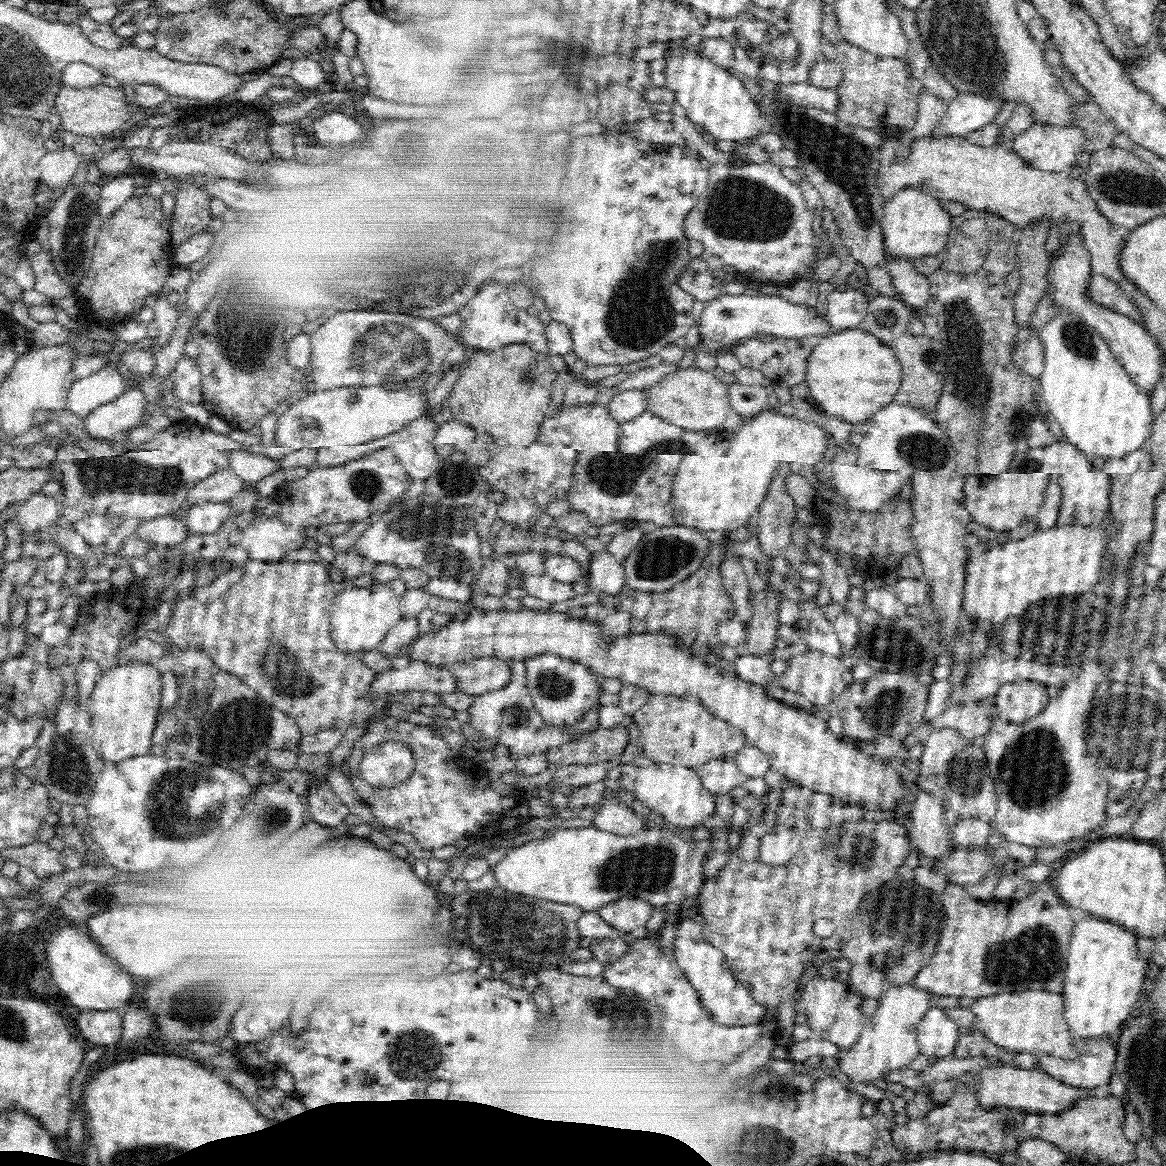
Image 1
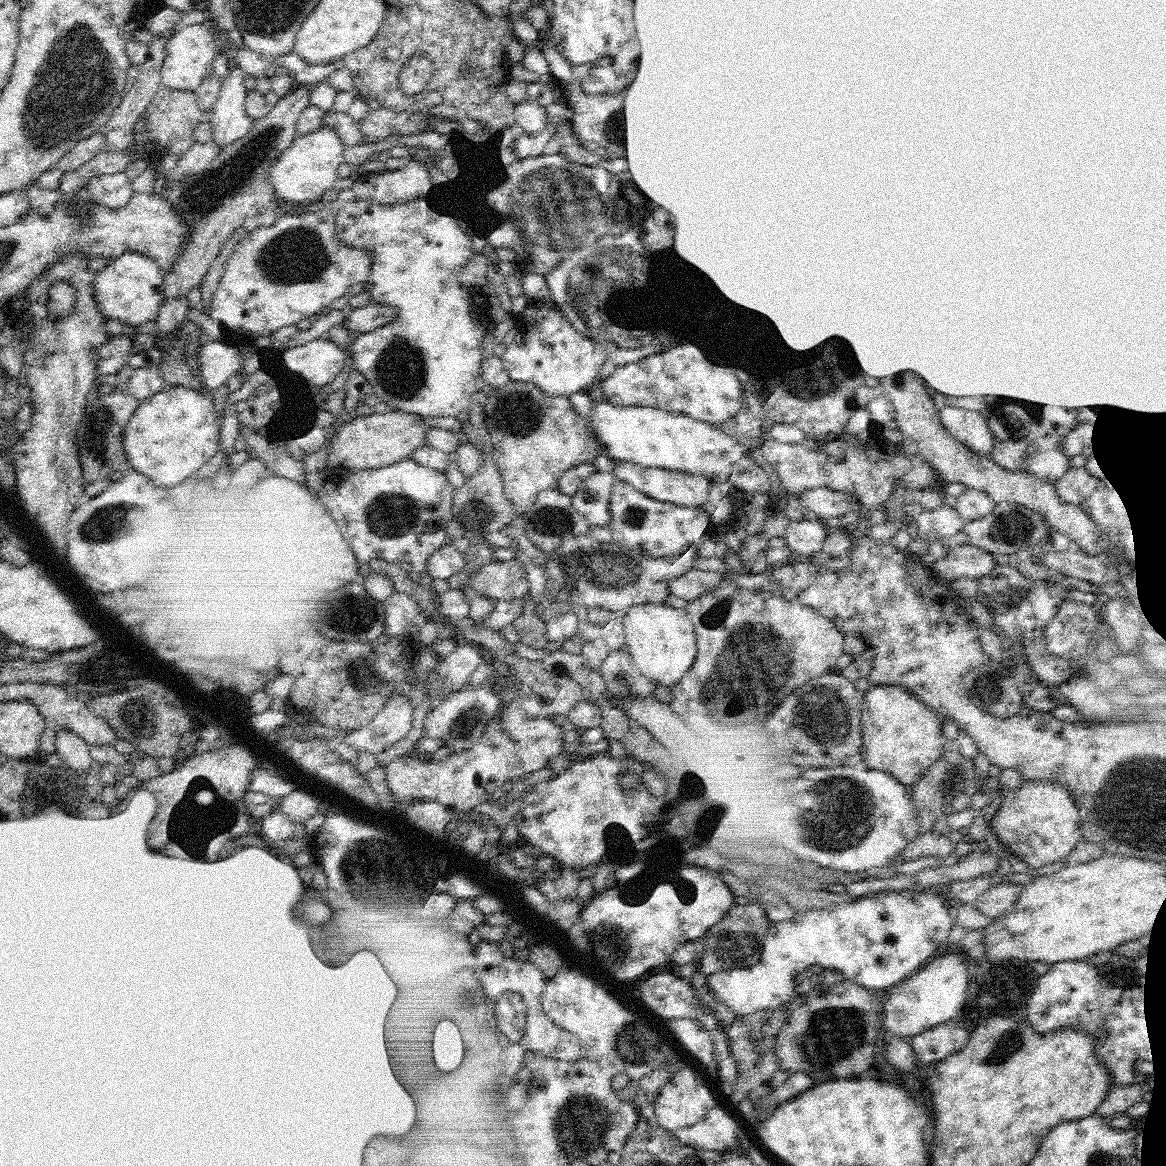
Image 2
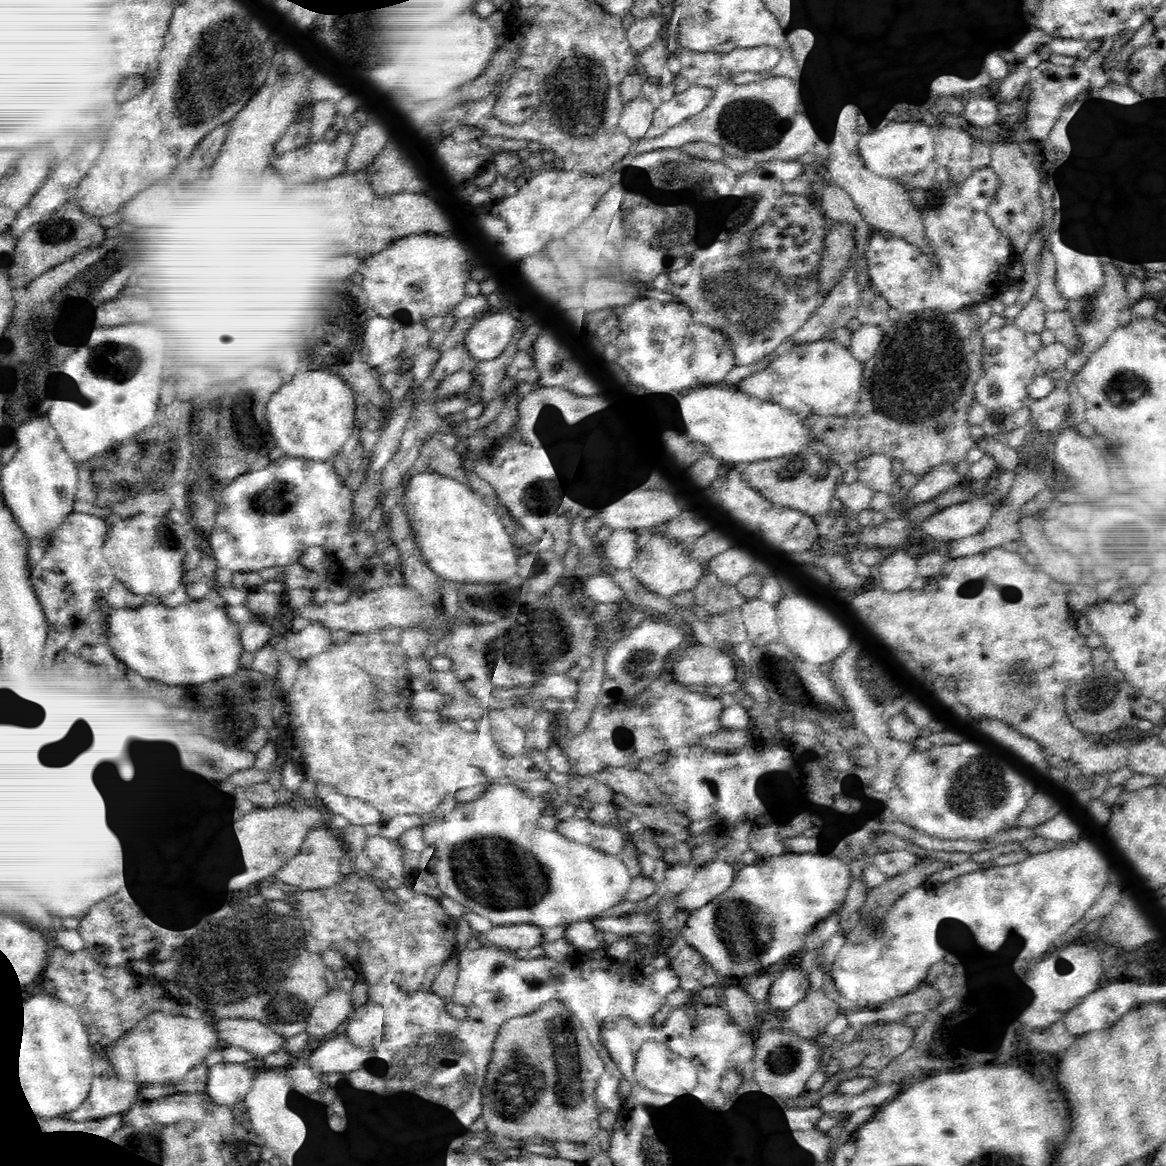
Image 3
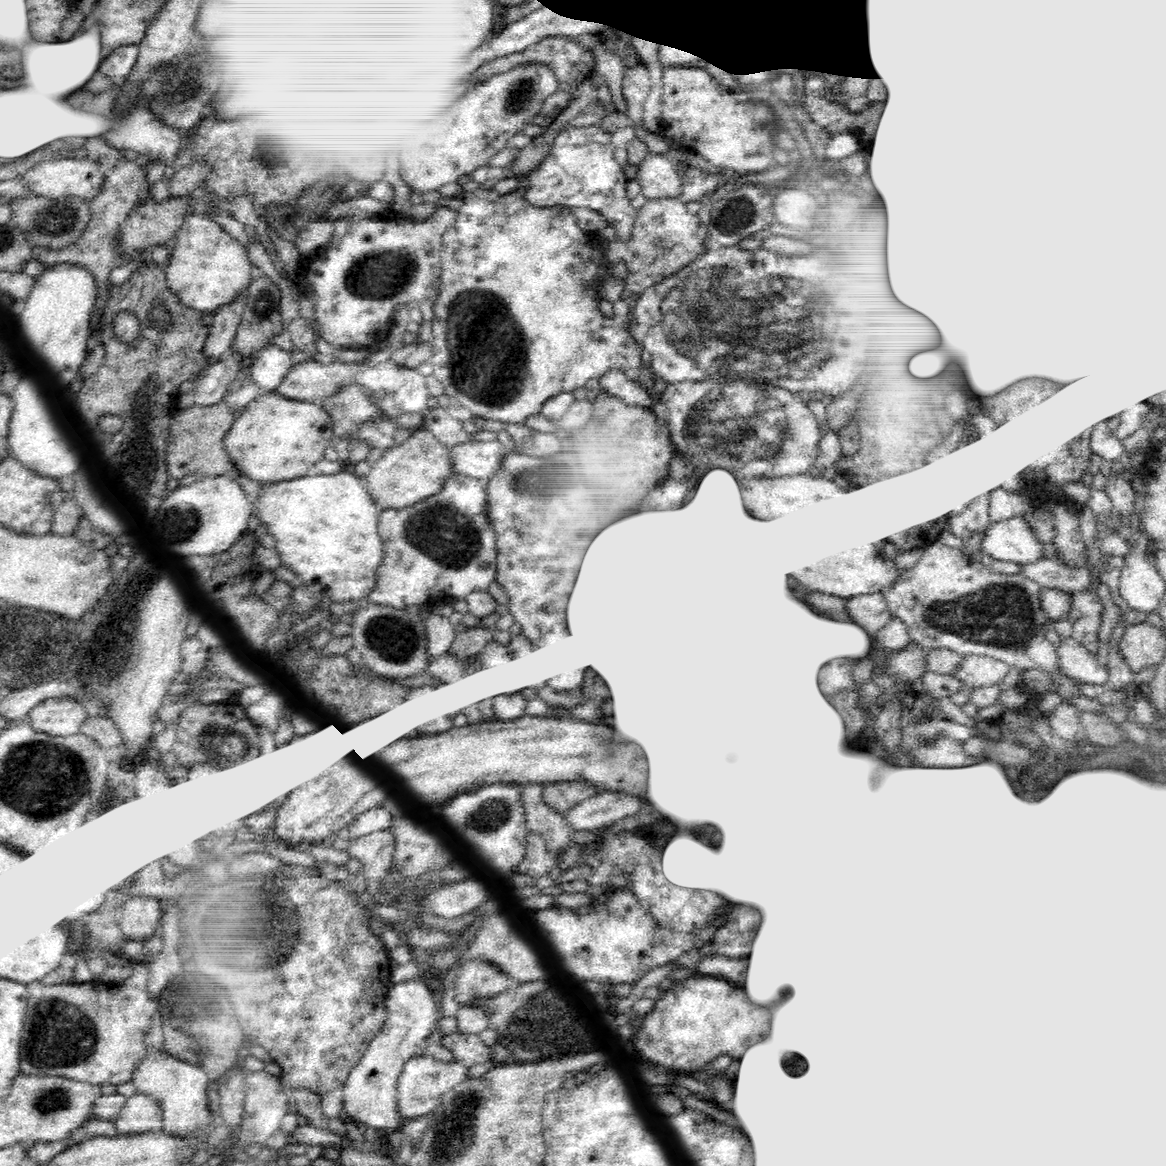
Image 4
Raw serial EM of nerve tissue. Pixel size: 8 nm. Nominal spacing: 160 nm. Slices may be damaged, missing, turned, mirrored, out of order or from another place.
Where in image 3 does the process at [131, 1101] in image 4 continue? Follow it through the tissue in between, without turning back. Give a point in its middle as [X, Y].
[228, 1084]

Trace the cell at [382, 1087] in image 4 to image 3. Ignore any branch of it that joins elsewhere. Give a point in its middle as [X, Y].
[337, 1056]

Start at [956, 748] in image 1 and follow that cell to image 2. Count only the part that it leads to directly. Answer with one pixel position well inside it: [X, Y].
[74, 753]

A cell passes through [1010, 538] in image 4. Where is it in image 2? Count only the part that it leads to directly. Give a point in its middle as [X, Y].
[969, 428]

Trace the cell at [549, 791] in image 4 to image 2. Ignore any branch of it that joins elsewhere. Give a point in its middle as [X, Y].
[568, 694]

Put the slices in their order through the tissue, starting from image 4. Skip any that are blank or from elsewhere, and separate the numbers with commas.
4, 1, 2, 3

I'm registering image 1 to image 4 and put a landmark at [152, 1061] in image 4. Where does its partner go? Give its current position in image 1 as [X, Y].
[937, 976]

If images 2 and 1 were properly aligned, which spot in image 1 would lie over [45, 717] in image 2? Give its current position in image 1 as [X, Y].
[985, 691]

